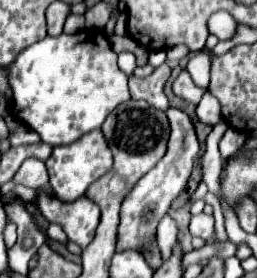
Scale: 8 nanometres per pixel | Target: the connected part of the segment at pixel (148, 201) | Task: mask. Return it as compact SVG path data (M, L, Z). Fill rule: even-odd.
M168 108L166 114L168 114L170 126L172 126L172 134L168 140L168 152L148 174L144 174L138 180L134 190L124 198L122 210L120 210L120 226L118 226L118 230L120 230L118 244L116 244L118 252L128 250L128 248L132 248L132 250L150 250L152 248L152 240L156 236L158 222L168 212L170 204L186 190L194 164L198 162L198 158L202 154L192 118L184 110L178 110L178 108Z

